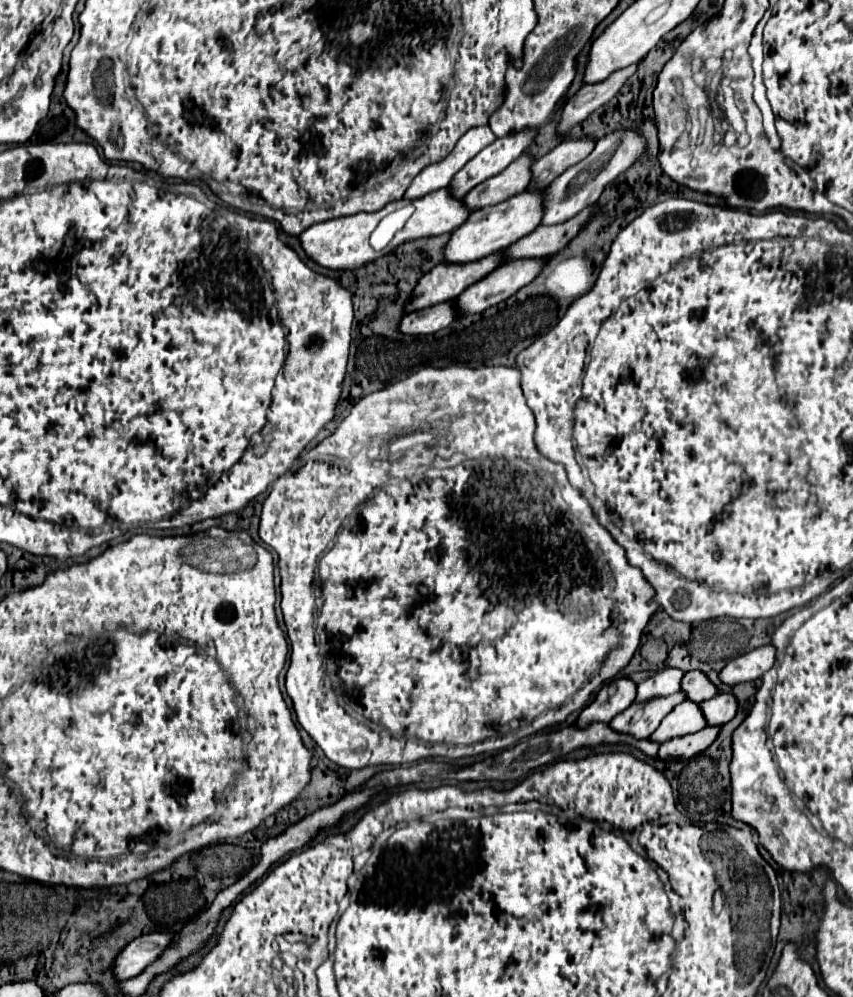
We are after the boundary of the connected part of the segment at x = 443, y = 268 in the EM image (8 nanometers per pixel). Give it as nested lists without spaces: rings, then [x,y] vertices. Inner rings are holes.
[[[496,251],[472,263],[460,263],[460,265],[440,263],[430,273],[426,273],[422,281],[418,281],[414,289],[414,297],[410,299],[410,305],[406,305],[406,311],[410,313],[410,311],[424,309],[424,307],[432,307],[442,301],[450,301],[458,297],[466,287],[484,279],[502,263],[504,263],[502,251]]]

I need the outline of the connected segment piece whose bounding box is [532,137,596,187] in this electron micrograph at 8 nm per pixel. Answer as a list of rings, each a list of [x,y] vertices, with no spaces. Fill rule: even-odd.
[[[594,137],[564,139],[558,147],[554,147],[550,153],[540,157],[532,165],[532,187],[548,187],[568,167],[590,155],[594,145],[596,145]]]

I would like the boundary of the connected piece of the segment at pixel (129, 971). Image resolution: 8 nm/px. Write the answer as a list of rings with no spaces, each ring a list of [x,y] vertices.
[[[148,933],[140,935],[134,941],[130,941],[110,963],[110,973],[116,981],[124,981],[130,977],[136,977],[154,961],[156,957],[162,955],[162,951],[170,945],[172,933]]]

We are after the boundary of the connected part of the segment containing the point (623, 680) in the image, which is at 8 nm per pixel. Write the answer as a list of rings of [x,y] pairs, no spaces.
[[[616,677],[604,683],[588,707],[582,709],[578,717],[578,725],[586,725],[590,721],[606,721],[610,723],[612,717],[622,713],[632,701],[636,699],[636,683],[630,677]]]

